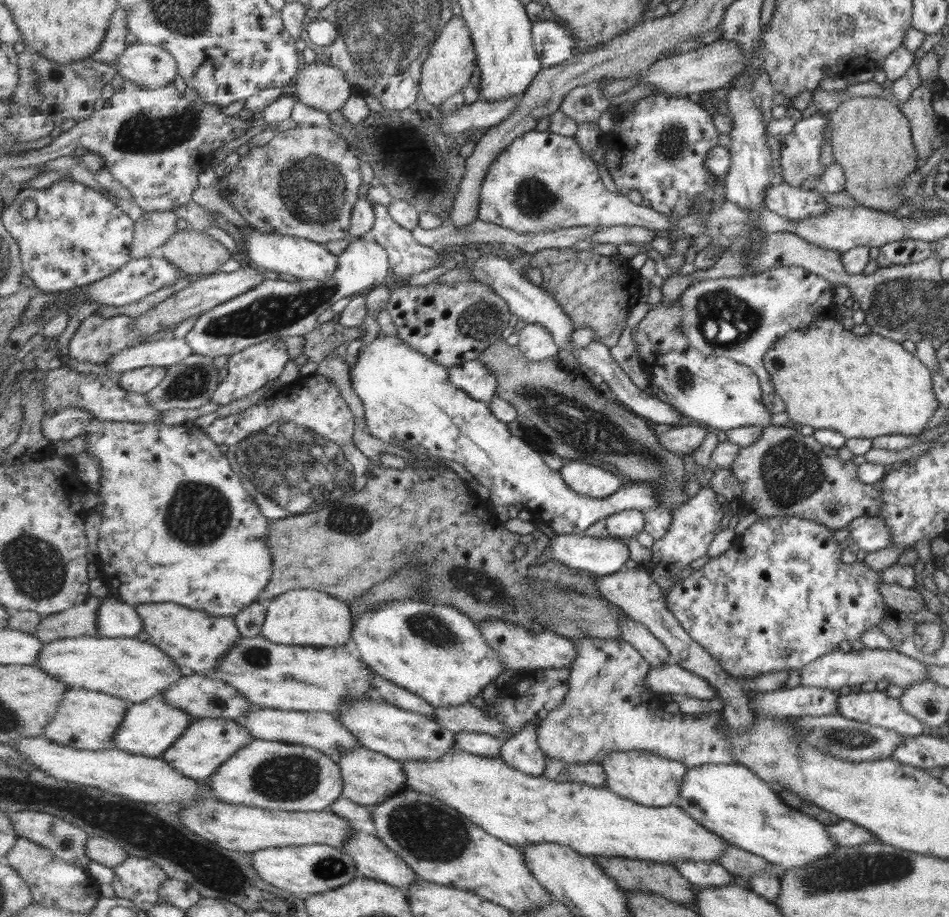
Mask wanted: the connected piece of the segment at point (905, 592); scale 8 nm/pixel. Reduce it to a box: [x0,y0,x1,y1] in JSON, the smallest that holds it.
[877,582,926,613]

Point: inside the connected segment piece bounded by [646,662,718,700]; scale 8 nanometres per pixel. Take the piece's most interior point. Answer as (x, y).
(669, 679)

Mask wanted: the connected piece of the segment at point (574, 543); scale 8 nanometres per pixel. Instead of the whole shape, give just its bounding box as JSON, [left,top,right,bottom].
[547,534,631,575]

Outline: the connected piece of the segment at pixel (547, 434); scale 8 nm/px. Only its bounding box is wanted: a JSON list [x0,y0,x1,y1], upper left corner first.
[478,340,689,512]

